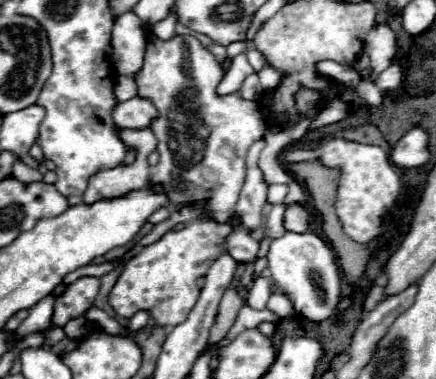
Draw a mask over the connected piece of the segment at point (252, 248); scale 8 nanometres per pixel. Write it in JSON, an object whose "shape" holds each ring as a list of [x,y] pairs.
{"shape":[[[246,231],[232,233],[232,237],[228,237],[224,247],[224,251],[230,251],[238,263],[252,263],[258,255],[258,249],[260,249],[260,243],[252,239]]]}

